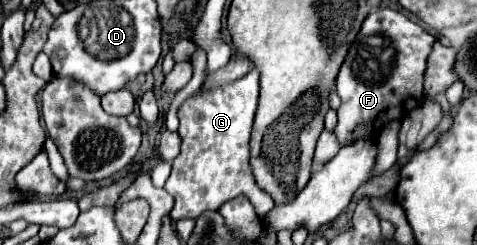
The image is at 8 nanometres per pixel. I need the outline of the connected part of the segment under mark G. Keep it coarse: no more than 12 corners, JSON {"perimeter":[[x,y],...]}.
{"perimeter":[[260,72],[200,88],[178,108],[182,148],[164,186],[172,222],[254,182],[250,132]]}

